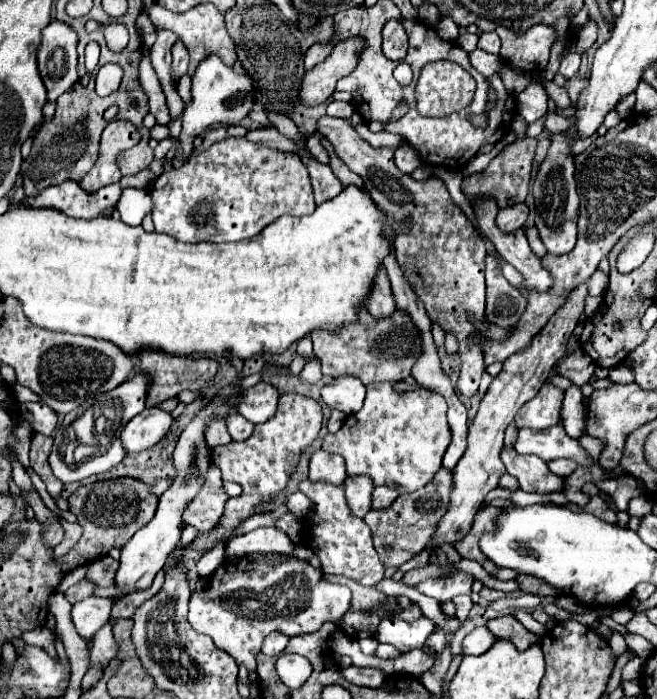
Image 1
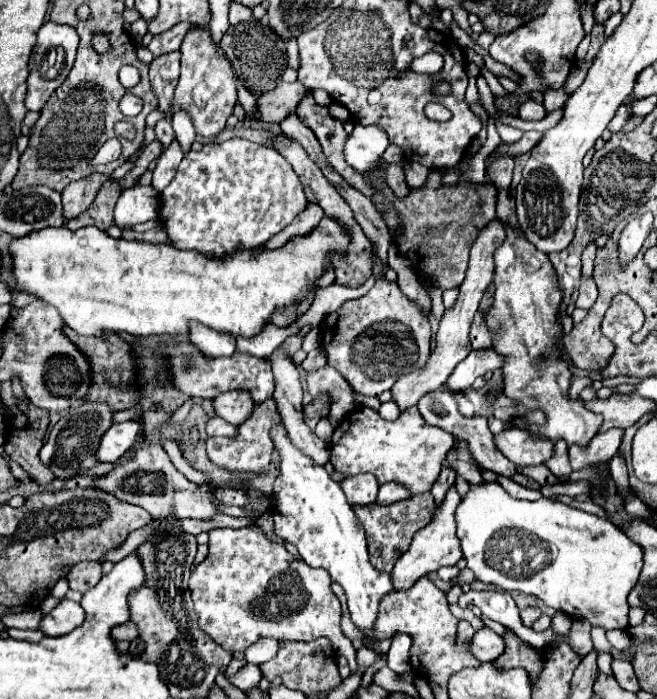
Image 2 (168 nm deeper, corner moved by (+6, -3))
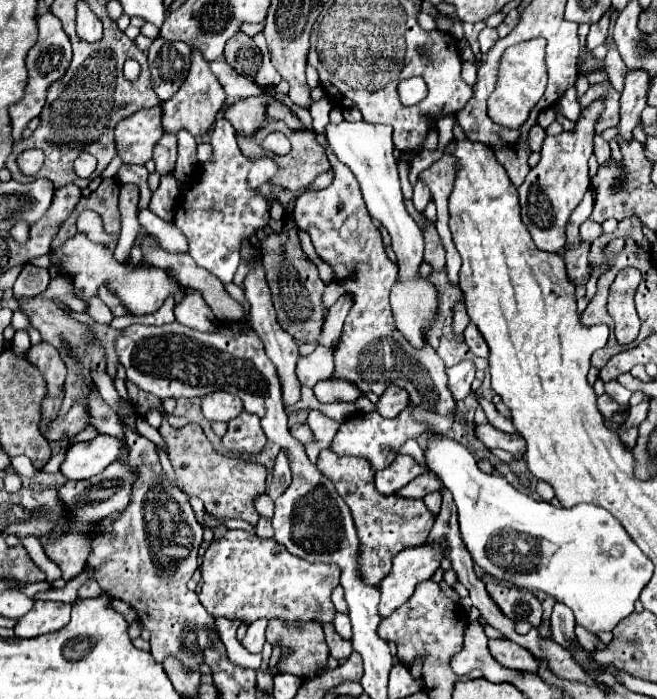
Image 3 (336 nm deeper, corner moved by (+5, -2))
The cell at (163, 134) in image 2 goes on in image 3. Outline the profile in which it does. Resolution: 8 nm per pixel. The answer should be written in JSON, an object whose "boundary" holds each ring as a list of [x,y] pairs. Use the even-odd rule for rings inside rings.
{"boundary":[[[163,133],[161,141],[155,147],[153,153],[153,161],[155,161],[155,171],[159,175],[169,175],[175,167],[175,159],[177,159],[177,137]]]}

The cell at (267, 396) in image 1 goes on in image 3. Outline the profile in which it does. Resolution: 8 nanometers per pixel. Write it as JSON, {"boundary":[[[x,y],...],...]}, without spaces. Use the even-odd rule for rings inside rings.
{"boundary":[[[213,391],[201,399],[201,409],[209,421],[231,421],[243,411],[243,403],[233,393]]]}

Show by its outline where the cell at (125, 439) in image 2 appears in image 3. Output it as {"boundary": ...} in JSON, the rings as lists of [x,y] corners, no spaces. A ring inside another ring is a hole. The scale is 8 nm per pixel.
{"boundary":[[[97,435],[91,441],[71,445],[59,471],[69,481],[91,479],[117,459],[117,451],[121,451],[121,443],[117,443],[117,439],[109,435]]]}

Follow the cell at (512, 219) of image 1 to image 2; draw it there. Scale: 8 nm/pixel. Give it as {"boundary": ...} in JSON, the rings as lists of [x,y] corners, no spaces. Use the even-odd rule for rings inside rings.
{"boundary":[[[498,218],[492,220],[484,230],[480,230],[480,234],[478,234],[478,238],[476,238],[476,242],[470,250],[470,264],[468,264],[466,278],[464,278],[462,286],[458,288],[458,300],[456,300],[454,308],[446,310],[446,314],[440,320],[440,328],[438,328],[438,334],[436,334],[436,348],[430,354],[430,360],[426,362],[424,368],[416,370],[416,372],[410,372],[406,376],[400,376],[396,380],[396,384],[392,386],[392,400],[400,406],[400,410],[416,406],[416,402],[422,396],[426,396],[432,390],[438,390],[448,380],[448,376],[454,372],[454,368],[470,354],[470,350],[472,350],[472,346],[470,346],[470,324],[472,324],[474,312],[478,310],[478,302],[482,298],[484,288],[494,278],[494,250],[504,240],[506,240],[506,226]]]}

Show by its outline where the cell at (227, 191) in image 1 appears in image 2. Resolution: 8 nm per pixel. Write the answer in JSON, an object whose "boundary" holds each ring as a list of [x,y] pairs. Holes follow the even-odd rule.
{"boundary":[[[232,138],[226,142],[208,142],[200,152],[188,152],[178,166],[174,180],[160,194],[160,214],[146,224],[138,224],[134,230],[146,232],[160,228],[168,234],[174,248],[198,250],[202,254],[224,256],[244,244],[246,248],[260,246],[268,242],[274,234],[284,230],[304,208],[308,200],[304,196],[304,186],[300,184],[294,168],[272,148],[248,142],[244,138]]]}

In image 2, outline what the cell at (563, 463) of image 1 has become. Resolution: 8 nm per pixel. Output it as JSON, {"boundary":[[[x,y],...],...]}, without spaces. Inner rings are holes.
{"boundary":[[[608,430],[604,434],[596,434],[586,446],[570,446],[570,466],[572,470],[582,470],[598,462],[608,462],[620,446],[624,430]]]}

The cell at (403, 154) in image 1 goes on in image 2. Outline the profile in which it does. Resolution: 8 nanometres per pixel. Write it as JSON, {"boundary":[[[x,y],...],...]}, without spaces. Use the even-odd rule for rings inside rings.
{"boundary":[[[404,162],[404,174],[406,174],[406,182],[408,182],[410,188],[420,188],[420,184],[424,184],[428,172],[430,172],[430,170],[424,168],[422,164]]]}

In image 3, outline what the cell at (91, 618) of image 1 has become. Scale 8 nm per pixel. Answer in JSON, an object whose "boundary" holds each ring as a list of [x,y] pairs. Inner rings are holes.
{"boundary":[[[35,601],[33,609],[19,617],[13,631],[19,639],[31,639],[37,635],[45,635],[51,631],[59,631],[69,623],[71,603],[55,603],[55,601]]]}

